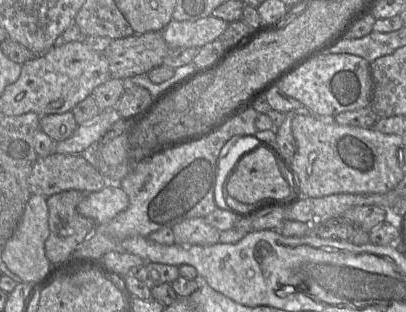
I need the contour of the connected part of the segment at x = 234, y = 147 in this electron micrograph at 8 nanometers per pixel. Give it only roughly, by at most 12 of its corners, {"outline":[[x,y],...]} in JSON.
{"outline":[[238,137],[218,160],[214,200],[217,208],[231,211],[223,184],[238,162],[259,140]]}

